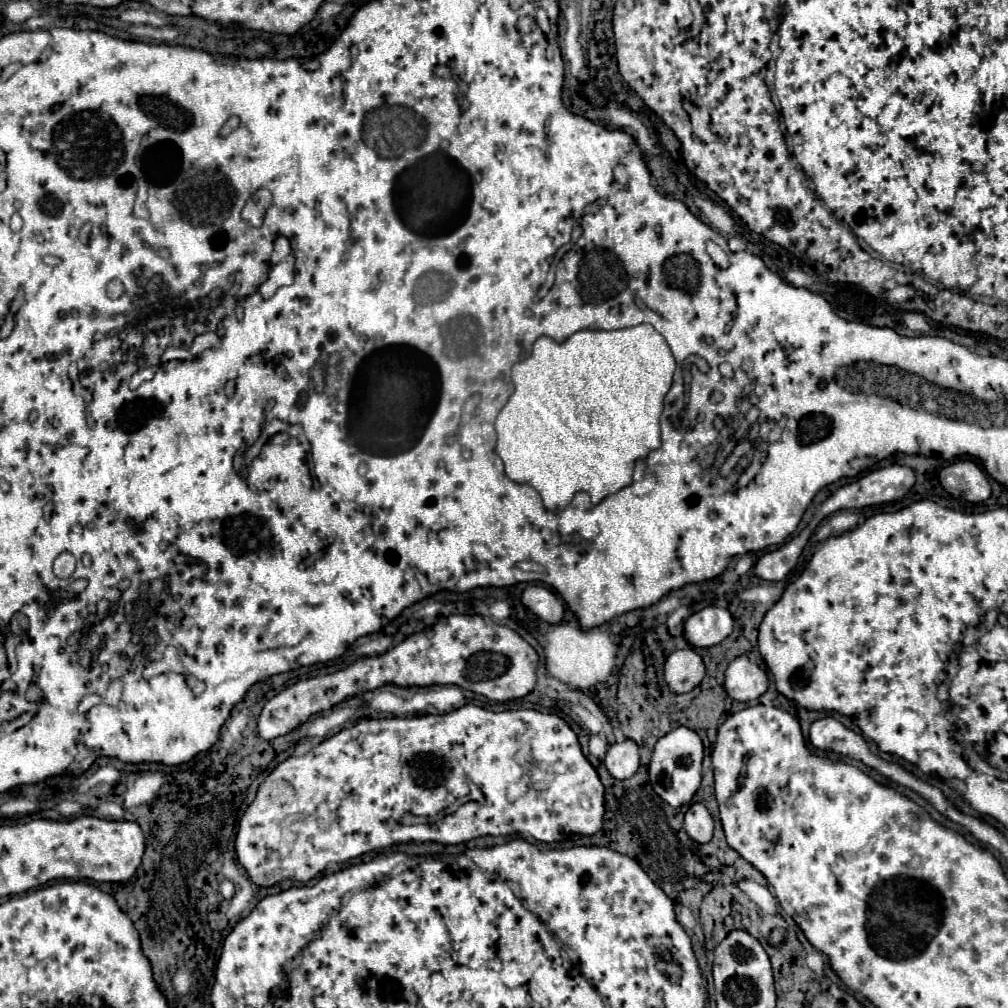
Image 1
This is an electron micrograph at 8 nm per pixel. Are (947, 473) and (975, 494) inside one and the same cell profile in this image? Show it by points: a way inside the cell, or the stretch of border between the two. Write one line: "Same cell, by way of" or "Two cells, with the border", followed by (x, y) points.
Same cell, by way of (967, 471)

